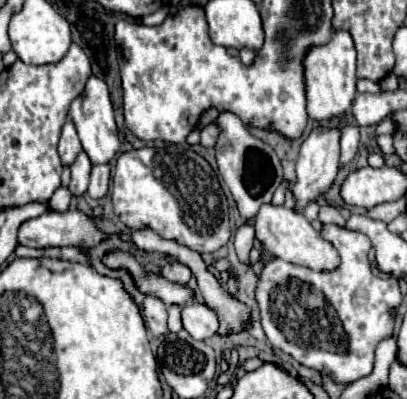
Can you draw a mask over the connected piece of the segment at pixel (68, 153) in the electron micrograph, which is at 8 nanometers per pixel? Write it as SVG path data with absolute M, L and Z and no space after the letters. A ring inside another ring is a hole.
M67 120L63 130L61 130L61 138L59 138L61 162L65 166L71 166L79 152L81 152L81 142L79 142L79 136L75 134L75 124L71 120Z

